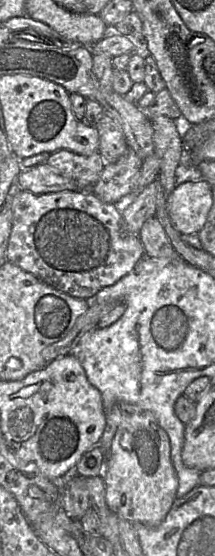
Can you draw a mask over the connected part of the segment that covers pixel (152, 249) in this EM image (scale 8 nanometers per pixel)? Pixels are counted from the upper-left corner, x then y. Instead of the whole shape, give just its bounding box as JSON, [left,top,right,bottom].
[139,216,179,259]

